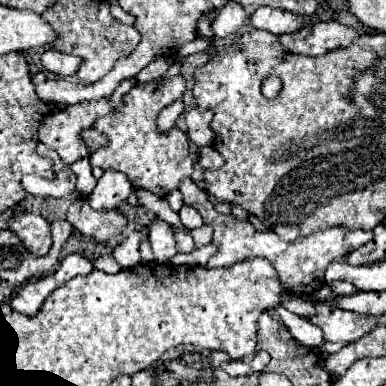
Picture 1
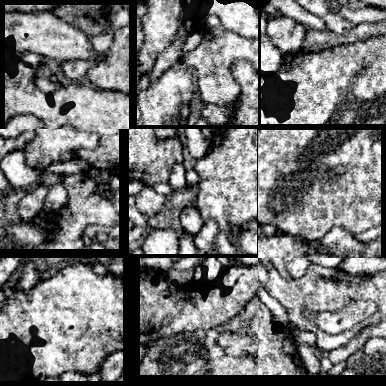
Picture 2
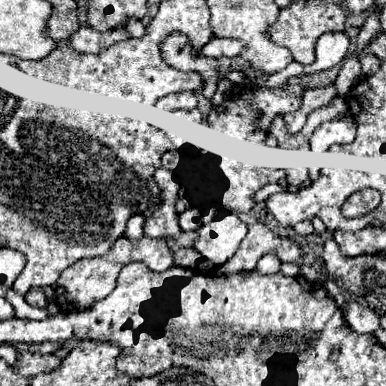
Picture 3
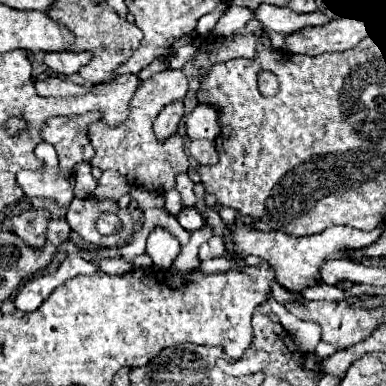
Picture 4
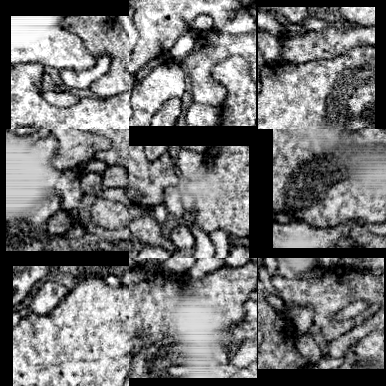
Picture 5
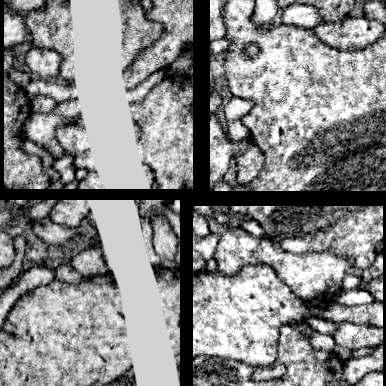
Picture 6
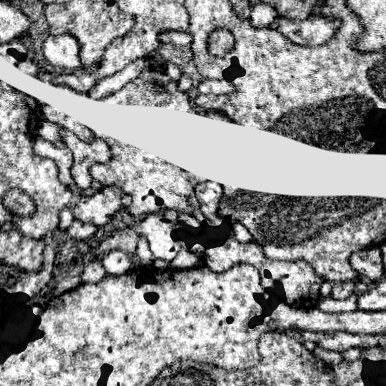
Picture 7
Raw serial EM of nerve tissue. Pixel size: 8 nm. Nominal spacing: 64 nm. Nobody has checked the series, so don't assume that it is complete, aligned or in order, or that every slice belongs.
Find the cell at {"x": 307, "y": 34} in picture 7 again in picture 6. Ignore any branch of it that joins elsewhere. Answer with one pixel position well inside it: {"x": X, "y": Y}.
{"x": 357, "y": 34}

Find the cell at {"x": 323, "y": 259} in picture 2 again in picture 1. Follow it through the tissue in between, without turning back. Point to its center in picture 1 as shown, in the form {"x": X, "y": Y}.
{"x": 385, "y": 276}

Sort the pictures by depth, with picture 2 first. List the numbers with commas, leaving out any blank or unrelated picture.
2, 5, 4, 1, 6, 7, 3

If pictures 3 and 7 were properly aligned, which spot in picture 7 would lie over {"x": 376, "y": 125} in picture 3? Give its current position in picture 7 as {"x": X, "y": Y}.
{"x": 10, "y": 136}

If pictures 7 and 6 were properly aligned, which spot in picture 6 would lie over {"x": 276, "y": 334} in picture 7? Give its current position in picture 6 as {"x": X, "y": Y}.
{"x": 297, "y": 330}

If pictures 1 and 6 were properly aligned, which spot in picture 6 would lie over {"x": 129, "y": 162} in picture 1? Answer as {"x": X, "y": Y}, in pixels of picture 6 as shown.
{"x": 155, "y": 154}

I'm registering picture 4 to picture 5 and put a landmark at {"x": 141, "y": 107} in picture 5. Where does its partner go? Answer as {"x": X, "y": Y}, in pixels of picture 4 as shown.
{"x": 143, "y": 111}

